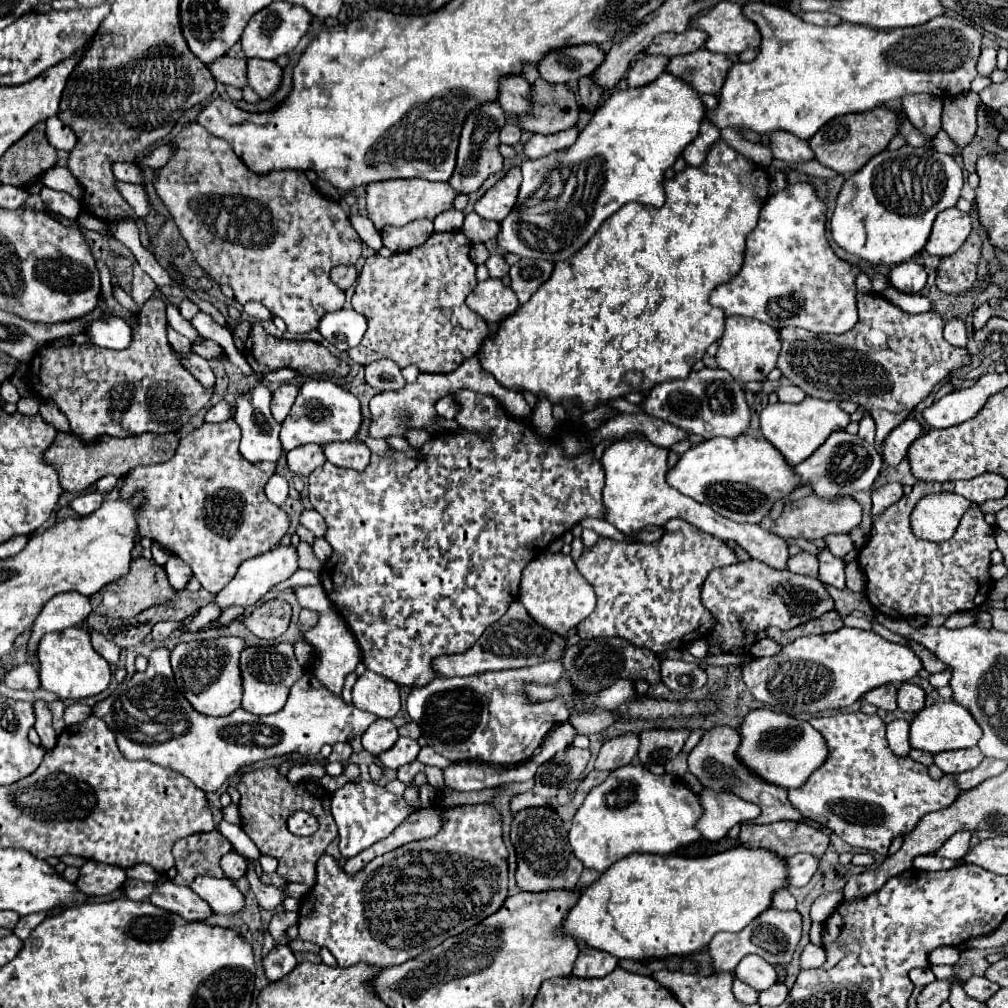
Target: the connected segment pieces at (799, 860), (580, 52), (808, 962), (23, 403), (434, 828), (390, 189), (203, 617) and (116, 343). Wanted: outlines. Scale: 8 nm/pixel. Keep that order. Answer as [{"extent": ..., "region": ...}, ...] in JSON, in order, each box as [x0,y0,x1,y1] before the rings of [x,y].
[{"extent":[787,853,819,887],"region":[[[797,853],[795,857],[787,859],[787,863],[789,863],[789,885],[791,887],[807,885],[807,881],[819,869],[819,857],[813,857],[809,853]]]},{"extent":[537,45,605,83],"region":[[[573,45],[549,51],[537,63],[537,71],[549,83],[569,83],[591,75],[605,55],[597,45]]]},{"extent":[801,945,827,969],"region":[[[807,945],[805,951],[801,953],[801,967],[803,969],[809,969],[809,967],[821,967],[825,963],[827,955],[825,955],[825,949],[821,947],[815,947],[815,945]]]},{"extent":[17,397,39,415],"region":[[[29,397],[29,399],[21,399],[21,401],[17,403],[17,409],[19,409],[23,415],[37,415],[39,403],[37,403],[37,399],[33,399],[33,397]]]},{"extent":[343,807,445,875],"region":[[[437,807],[421,809],[419,813],[413,813],[403,825],[399,825],[399,829],[395,829],[395,833],[391,833],[391,837],[371,845],[371,849],[367,849],[367,853],[359,853],[359,857],[349,859],[343,865],[343,869],[345,869],[345,873],[353,875],[353,873],[361,871],[369,861],[373,861],[375,857],[379,857],[387,851],[393,851],[411,841],[435,837],[443,829],[443,823],[445,823],[445,819]]]},{"extent":[366,178,457,231],"region":[[[397,178],[371,182],[366,186],[366,194],[368,218],[377,227],[377,231],[381,231],[385,225],[401,227],[421,217],[435,219],[439,213],[451,209],[451,203],[457,195],[449,183],[443,183],[443,181],[431,183],[421,178]]]},{"extent":[187,601,221,633],"region":[[[213,601],[209,603],[209,605],[205,605],[205,607],[201,607],[199,609],[199,613],[197,613],[197,617],[193,619],[193,623],[187,627],[187,631],[191,631],[191,633],[195,633],[197,629],[201,629],[203,625],[207,625],[209,621],[215,621],[215,619],[219,619],[221,617],[221,607],[217,607]]]},{"extent":[83,315,131,349],"region":[[[103,315],[101,319],[89,323],[83,333],[93,345],[105,349],[127,349],[131,343],[131,325],[115,315]]]}]

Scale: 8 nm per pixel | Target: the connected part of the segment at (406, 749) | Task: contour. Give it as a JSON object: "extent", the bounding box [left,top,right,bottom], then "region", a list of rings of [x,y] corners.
{"extent":[379,737,419,769],"region":[[[399,737],[399,741],[387,753],[379,755],[379,761],[387,769],[399,769],[399,767],[415,761],[417,753],[419,753],[419,743],[415,739]]]}

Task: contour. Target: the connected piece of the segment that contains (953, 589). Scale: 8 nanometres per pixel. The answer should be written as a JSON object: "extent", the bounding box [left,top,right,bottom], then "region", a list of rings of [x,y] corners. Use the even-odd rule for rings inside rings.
{"extent":[859,473,1007,619],"region":[[[983,473],[969,481],[951,481],[951,483],[925,483],[919,481],[913,485],[911,495],[903,495],[895,505],[891,505],[881,517],[873,521],[869,543],[859,553],[859,565],[867,575],[867,599],[871,605],[883,613],[899,619],[913,615],[951,615],[959,611],[973,611],[981,607],[993,587],[989,567],[991,551],[995,545],[995,529],[983,519],[983,513],[977,509],[979,503],[987,499],[999,499],[1007,493],[1007,479],[997,473]],[[953,491],[959,495],[971,495],[973,507],[961,519],[955,535],[949,541],[933,543],[919,539],[911,533],[909,515],[915,503],[929,495]]]}

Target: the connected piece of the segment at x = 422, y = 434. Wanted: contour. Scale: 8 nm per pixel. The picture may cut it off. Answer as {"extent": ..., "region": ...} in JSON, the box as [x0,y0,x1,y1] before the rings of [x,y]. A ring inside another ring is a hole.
{"extent":[405,429,431,447],"region":[[[411,429],[411,431],[405,433],[405,439],[407,439],[413,447],[421,447],[423,443],[427,443],[427,441],[431,439],[431,435],[429,435],[427,431],[423,431],[423,429]]]}

